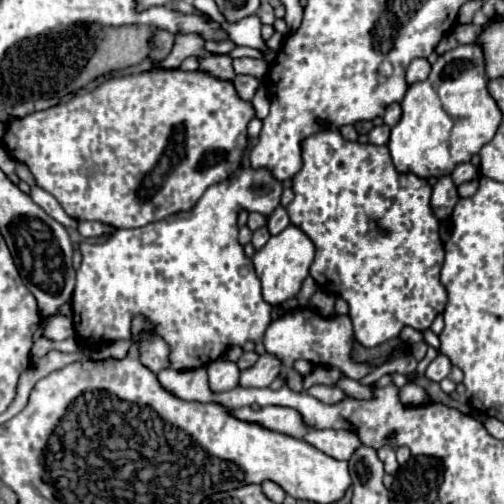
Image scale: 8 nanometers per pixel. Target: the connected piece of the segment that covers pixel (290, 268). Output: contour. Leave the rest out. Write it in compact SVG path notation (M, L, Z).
M288 225L280 235L270 237L270 241L252 257L256 275L262 283L262 299L276 307L296 297L296 293L302 287L302 281L308 277L308 269L312 261L314 261L314 243L298 227Z

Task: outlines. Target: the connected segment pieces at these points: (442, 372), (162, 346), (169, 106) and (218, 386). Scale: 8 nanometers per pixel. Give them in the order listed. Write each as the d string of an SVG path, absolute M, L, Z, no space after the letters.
M438 353L438 357L436 357L434 361L430 361L430 365L428 365L428 369L426 369L426 377L428 377L430 381L440 383L444 377L448 377L450 369L452 369L450 359L448 359L446 355Z
M150 335L142 337L140 359L148 369L158 373L158 369L170 367L168 355L170 355L170 345L166 345L166 341L162 341L162 337L150 337Z
M158 69L158 71L144 71L144 73L138 73L138 75L128 75L128 77L106 81L104 85L96 87L92 93L74 97L66 105L56 105L56 107L50 107L50 109L44 109L44 111L30 113L22 119L14 119L14 121L8 123L8 131L4 135L4 145L10 153L10 157L26 163L30 171L34 167L32 175L36 179L36 185L46 189L48 193L52 193L58 199L58 203L62 205L62 209L72 219L76 219L76 221L100 221L100 223L112 225L116 229L132 229L132 227L144 227L152 221L160 221L160 219L174 215L178 211L190 211L194 207L194 203L202 197L202 193L210 185L220 183L228 175L232 175L240 167L242 153L246 149L246 139L248 139L246 125L254 115L256 113L252 109L252 103L242 101L236 95L236 89L230 81L214 79L214 77L210 77L202 71L188 73L188 71L180 71L180 69Z
M218 359L218 361L212 361L208 365L208 377L210 377L212 391L230 391L238 385L240 369L232 361Z

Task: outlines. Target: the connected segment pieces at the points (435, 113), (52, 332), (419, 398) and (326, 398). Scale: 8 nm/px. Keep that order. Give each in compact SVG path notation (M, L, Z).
M478 43L458 45L452 51L446 51L432 65L432 71L426 81L414 83L408 87L408 93L402 99L402 119L392 127L392 135L388 141L388 149L392 153L392 161L400 173L416 173L422 179L442 177L454 171L458 163L466 163L476 155L482 145L492 141L496 129L502 121L500 107L488 93L488 77L484 73L484 57L482 47Z
M50 315L44 317L43 336L52 341L64 340L75 335L74 323L71 317Z
M408 383L408 385L400 387L398 397L406 407L418 407L426 399L426 391L422 387L418 387L416 383Z
M314 385L308 389L308 393L312 397L316 397L318 401L322 403L328 403L328 405L334 405L342 399L346 399L346 393L342 393L342 389L334 389L334 387L324 387L324 385Z

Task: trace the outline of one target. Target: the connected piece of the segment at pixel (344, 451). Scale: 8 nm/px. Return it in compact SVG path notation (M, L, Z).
M316 429L304 437L306 443L314 445L318 451L334 457L334 459L344 459L348 461L354 455L354 449L362 445L360 437L354 431L346 429Z

